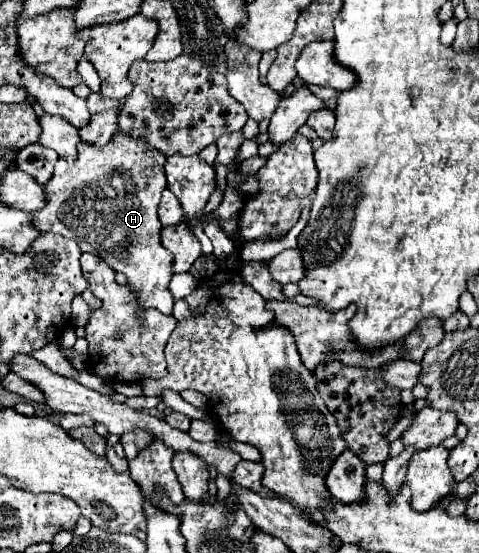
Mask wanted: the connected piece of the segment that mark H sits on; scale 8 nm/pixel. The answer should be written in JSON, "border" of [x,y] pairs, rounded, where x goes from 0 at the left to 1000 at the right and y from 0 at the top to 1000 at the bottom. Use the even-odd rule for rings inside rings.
{"border":[[[240,241],[236,251],[215,269],[169,259],[165,288],[157,298],[144,302],[132,288],[115,295],[106,324],[90,335],[90,345],[98,353],[98,371],[90,378],[77,378],[77,385],[69,385],[65,392],[73,392],[73,410],[81,418],[106,418],[132,429],[148,429],[165,439],[169,454],[207,461],[236,490],[257,494],[265,501],[269,523],[286,537],[286,555],[294,562],[332,559],[340,570],[357,570],[365,552],[365,541],[353,526],[353,508],[361,497],[357,494],[361,461],[332,436],[332,418],[340,407],[328,392],[336,345],[349,338],[340,298],[344,298],[340,277],[257,241]]]}

